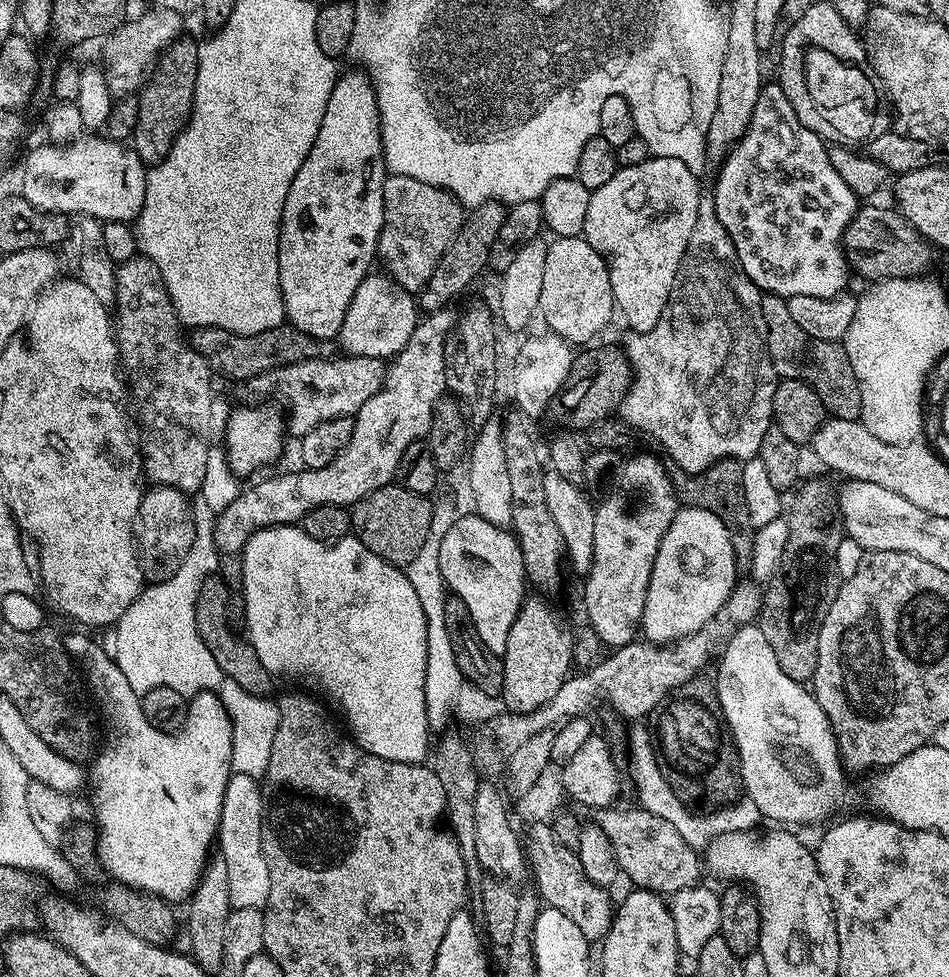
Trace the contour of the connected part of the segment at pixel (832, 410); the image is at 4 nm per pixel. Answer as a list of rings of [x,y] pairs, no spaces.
[[[771,294],[761,295],[762,318],[766,326],[764,339],[768,342],[768,357],[777,377],[786,380],[801,380],[814,389],[829,417],[837,420],[859,420],[862,410],[862,394],[858,378],[854,378],[854,366],[846,354],[843,343],[834,340],[810,338],[806,330],[795,324],[788,309],[787,299]]]

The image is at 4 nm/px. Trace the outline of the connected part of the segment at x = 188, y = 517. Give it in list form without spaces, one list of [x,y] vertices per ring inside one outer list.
[[[152,486],[140,497],[140,510],[136,525],[136,547],[140,569],[148,584],[157,584],[170,578],[186,562],[186,554],[194,546],[194,518],[190,500],[176,488]]]

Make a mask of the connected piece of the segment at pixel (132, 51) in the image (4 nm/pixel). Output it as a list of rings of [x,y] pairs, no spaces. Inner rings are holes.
[[[155,6],[149,12],[144,12],[141,16],[126,21],[124,25],[121,23],[119,26],[113,27],[112,31],[102,40],[104,43],[102,71],[107,83],[113,89],[123,90],[128,94],[139,93],[140,89],[144,87],[156,59],[160,57],[160,53],[181,35],[180,22],[182,22],[182,16],[174,10]]]

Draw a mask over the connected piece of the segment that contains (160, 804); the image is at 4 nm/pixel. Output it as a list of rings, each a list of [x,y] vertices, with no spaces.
[[[76,631],[80,632],[63,637],[64,651],[75,663],[76,660],[80,663],[88,692],[100,703],[100,716],[104,719],[104,749],[95,753],[91,761],[92,776],[90,772],[92,812],[96,815],[95,827],[98,829],[96,854],[100,857],[100,866],[117,884],[169,902],[187,901],[200,880],[218,836],[222,794],[226,794],[232,766],[232,723],[226,706],[222,706],[215,691],[197,692],[189,699],[192,700],[189,704],[187,701],[177,732],[158,728],[142,714],[138,694],[130,682],[126,682],[126,674],[118,670],[109,649],[95,644],[87,631]]]

